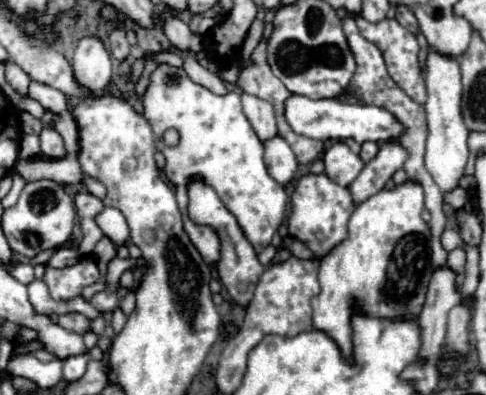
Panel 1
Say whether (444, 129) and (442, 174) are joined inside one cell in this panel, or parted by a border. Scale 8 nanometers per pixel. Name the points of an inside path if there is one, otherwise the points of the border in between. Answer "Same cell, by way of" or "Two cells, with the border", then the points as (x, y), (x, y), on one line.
Same cell, by way of (439, 150)

